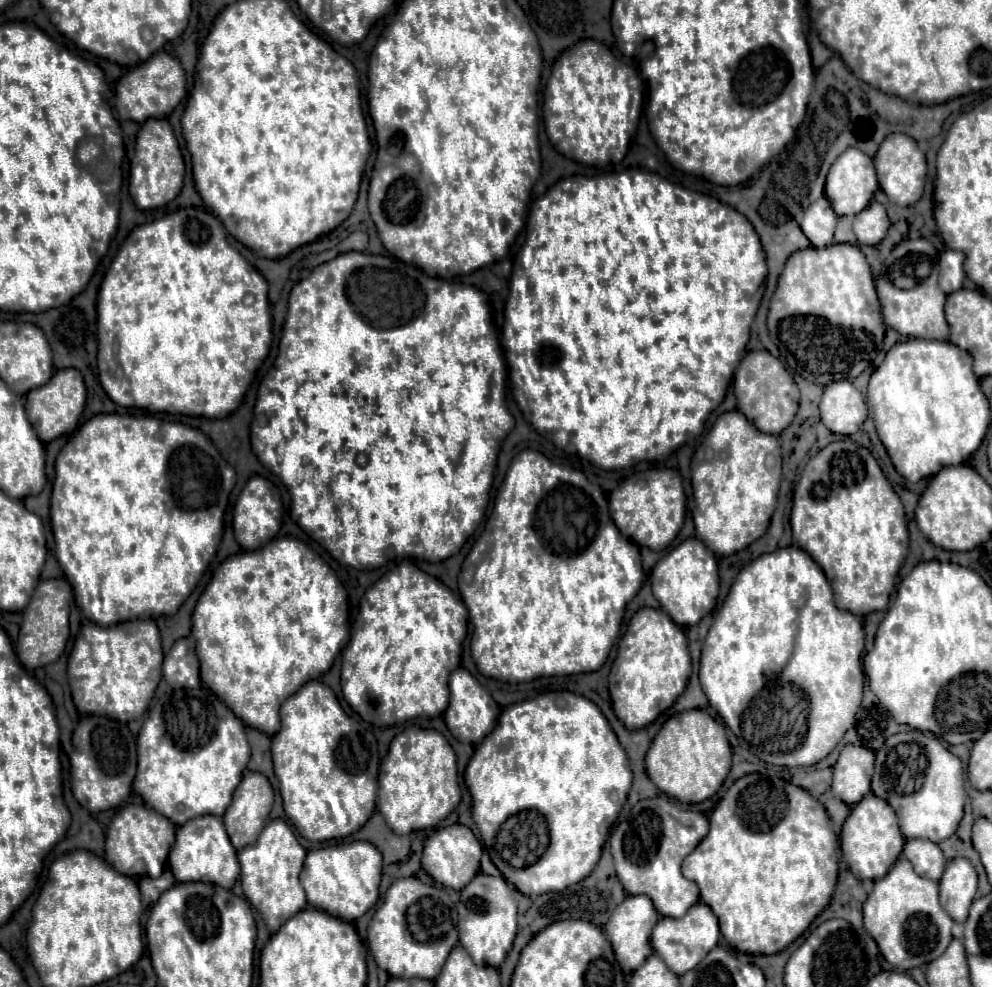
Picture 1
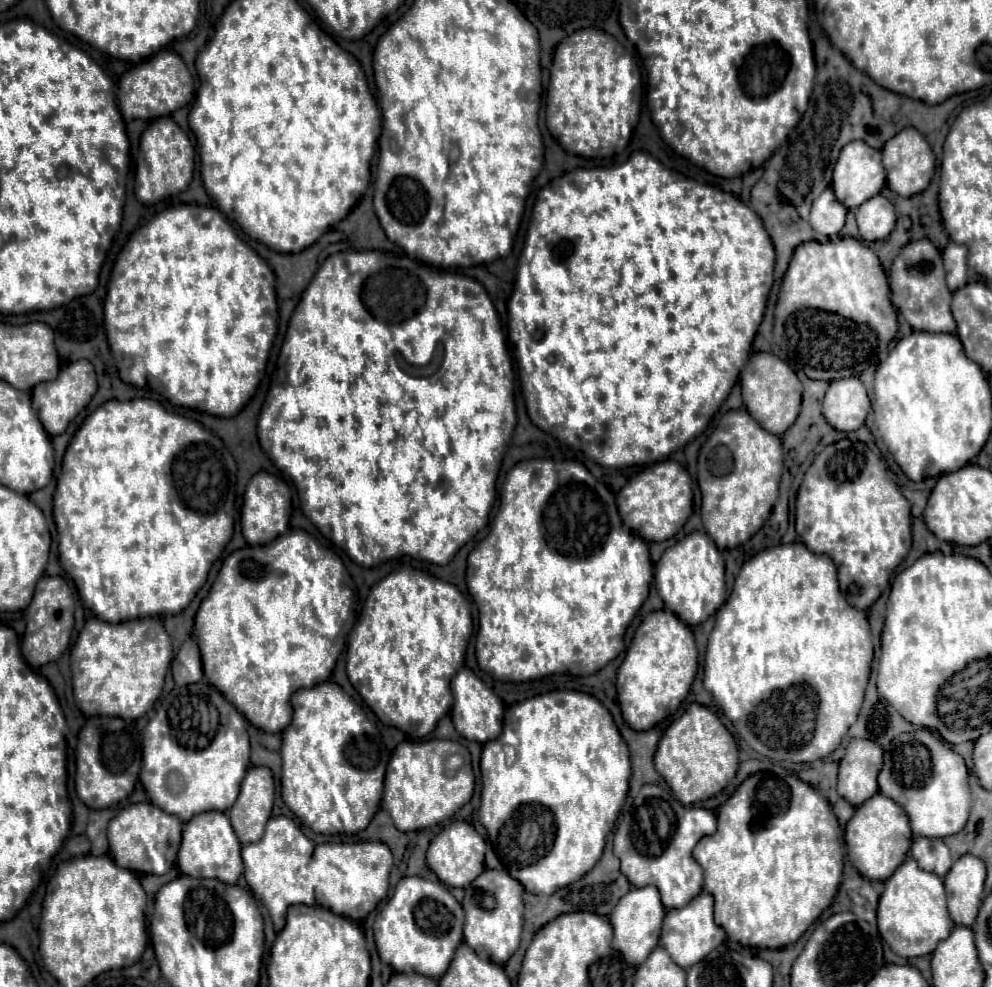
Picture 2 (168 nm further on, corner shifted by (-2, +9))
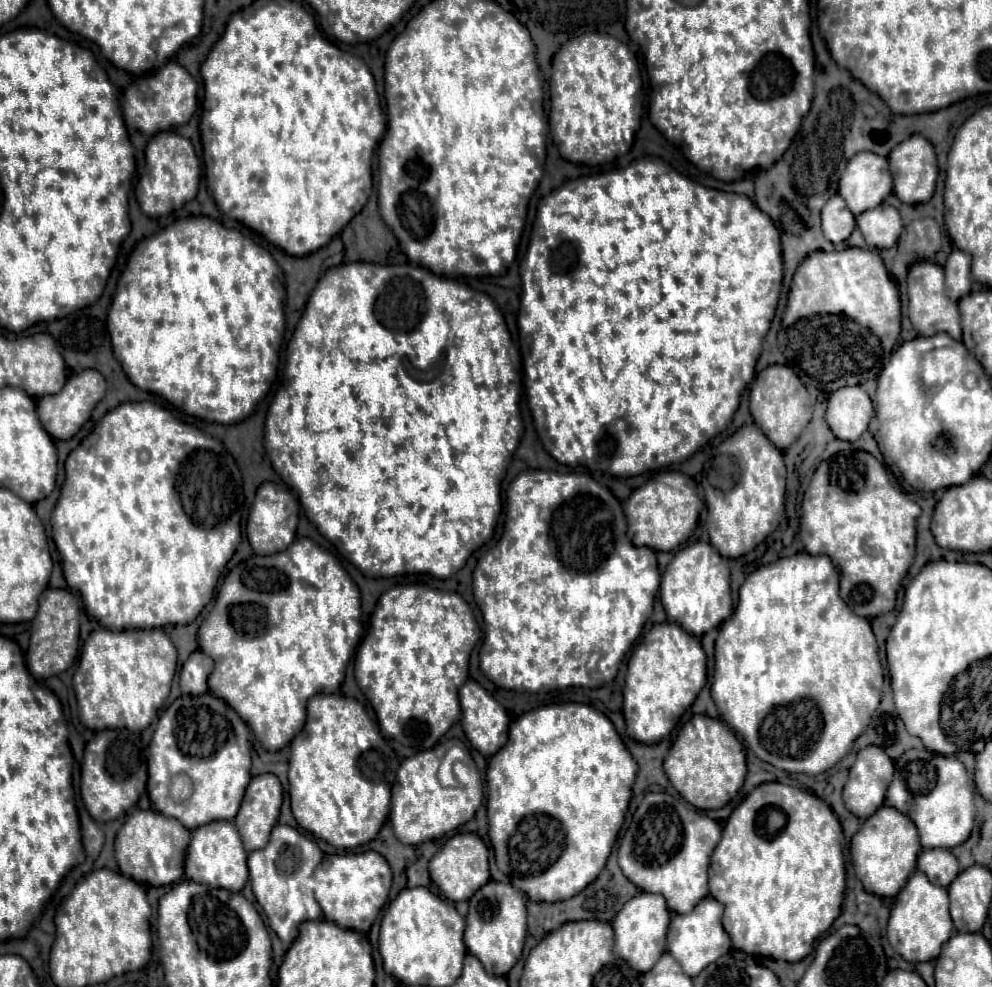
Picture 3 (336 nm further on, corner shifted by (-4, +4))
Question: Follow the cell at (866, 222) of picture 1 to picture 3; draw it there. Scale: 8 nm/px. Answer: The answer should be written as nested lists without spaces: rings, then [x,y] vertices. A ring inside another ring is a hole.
[[[880,204],[864,214],[856,216],[858,228],[868,246],[874,248],[892,248],[902,234],[902,220],[894,206]]]

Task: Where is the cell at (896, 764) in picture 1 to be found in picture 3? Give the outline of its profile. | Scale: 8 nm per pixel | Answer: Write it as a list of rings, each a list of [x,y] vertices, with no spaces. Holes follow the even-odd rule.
[[[908,750],[896,760],[896,774],[888,788],[886,804],[908,814],[920,832],[920,844],[930,848],[954,848],[968,840],[974,826],[974,794],[962,762],[926,750]]]

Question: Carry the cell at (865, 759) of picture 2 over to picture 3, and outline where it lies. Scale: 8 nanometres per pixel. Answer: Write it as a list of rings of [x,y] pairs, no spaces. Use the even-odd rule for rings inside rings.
[[[868,746],[860,750],[844,786],[846,808],[862,820],[872,816],[884,804],[892,776],[894,762],[882,748]]]

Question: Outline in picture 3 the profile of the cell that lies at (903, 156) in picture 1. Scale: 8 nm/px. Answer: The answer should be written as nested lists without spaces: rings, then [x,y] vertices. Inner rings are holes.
[[[914,134],[908,140],[900,142],[900,146],[896,146],[896,150],[892,150],[892,154],[888,156],[888,162],[890,162],[890,172],[894,178],[894,194],[904,204],[920,204],[932,198],[936,180],[938,180],[938,164],[936,164],[934,148],[924,136]]]

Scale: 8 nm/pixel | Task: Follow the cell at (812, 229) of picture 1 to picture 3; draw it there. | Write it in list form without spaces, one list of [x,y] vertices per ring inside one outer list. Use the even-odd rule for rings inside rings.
[[[838,194],[832,196],[822,210],[824,236],[832,244],[840,244],[852,234],[854,228],[856,228],[856,220],[854,220],[854,214],[848,210],[844,198],[840,198]]]

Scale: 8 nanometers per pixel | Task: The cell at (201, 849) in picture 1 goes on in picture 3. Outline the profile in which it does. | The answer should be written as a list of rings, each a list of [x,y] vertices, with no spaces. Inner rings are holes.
[[[210,822],[192,832],[192,842],[186,856],[186,878],[216,886],[232,892],[240,892],[248,882],[248,866],[246,866],[246,850],[240,842],[238,830],[234,822]]]

